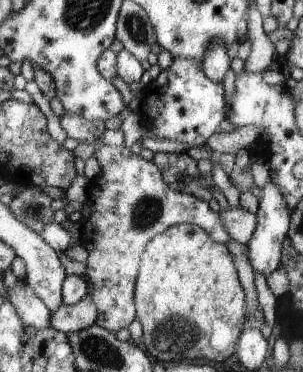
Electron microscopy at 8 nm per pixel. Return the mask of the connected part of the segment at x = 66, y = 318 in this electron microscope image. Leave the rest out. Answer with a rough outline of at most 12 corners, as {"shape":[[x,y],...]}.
{"shape":[[88,293],[72,305],[62,304],[50,317],[56,331],[78,333],[99,316]]}

